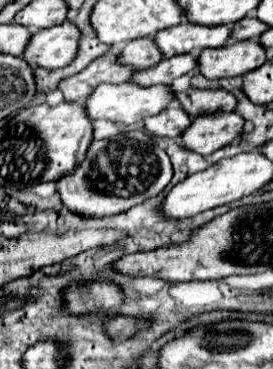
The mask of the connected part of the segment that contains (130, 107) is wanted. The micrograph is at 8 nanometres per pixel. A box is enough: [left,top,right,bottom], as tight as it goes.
[85,84,173,124]

